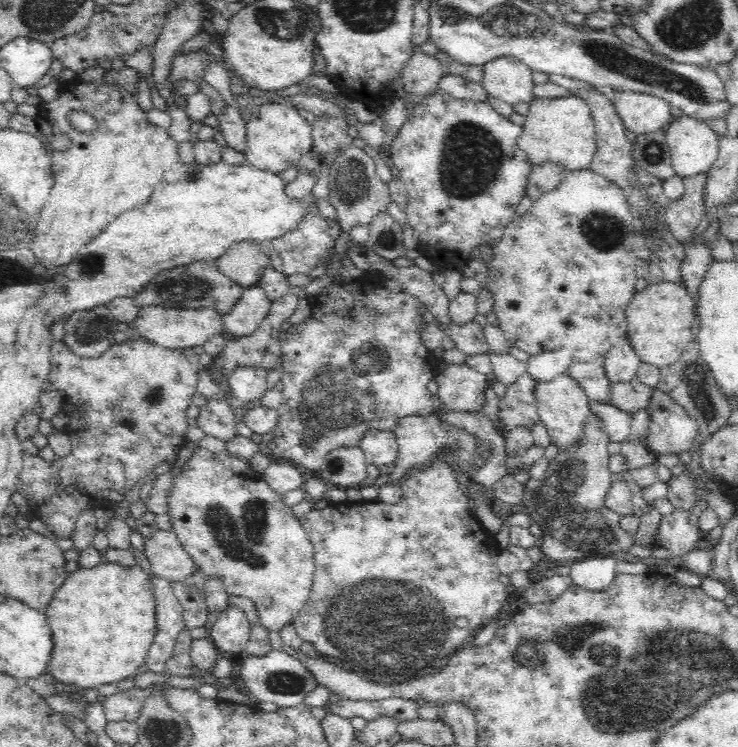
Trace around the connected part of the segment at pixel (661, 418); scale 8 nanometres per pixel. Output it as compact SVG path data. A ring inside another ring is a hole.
M656 392L647 406L650 424L645 448L656 458L691 451L698 436L698 423L668 394Z

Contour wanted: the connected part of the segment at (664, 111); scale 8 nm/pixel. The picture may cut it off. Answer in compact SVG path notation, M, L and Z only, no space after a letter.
M614 89L614 107L626 129L636 135L663 130L673 120L671 104L645 91Z

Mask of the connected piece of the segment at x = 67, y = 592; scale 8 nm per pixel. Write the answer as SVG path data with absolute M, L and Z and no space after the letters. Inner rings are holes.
M110 561L93 567L79 567L69 572L62 587L54 594L54 599L45 610L55 644L46 672L49 671L60 682L88 689L102 684L118 683L145 669L146 653L157 633L157 594L152 577L148 577L136 564L122 566Z

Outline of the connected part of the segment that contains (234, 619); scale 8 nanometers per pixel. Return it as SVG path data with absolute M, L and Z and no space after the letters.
M230 605L218 612L208 636L222 655L242 657L251 635L251 622L245 612Z

